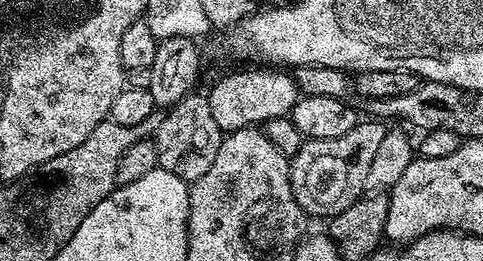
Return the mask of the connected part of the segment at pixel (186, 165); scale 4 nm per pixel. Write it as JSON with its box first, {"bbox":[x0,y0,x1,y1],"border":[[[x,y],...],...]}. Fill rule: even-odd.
{"bbox":[155,95,222,181],"border":[[[208,95],[185,96],[161,116],[161,125],[155,133],[157,166],[175,174],[183,181],[197,180],[203,174],[207,174],[211,162],[215,162],[215,154],[219,154],[222,139],[221,128],[215,126],[215,118],[211,118]]]}

